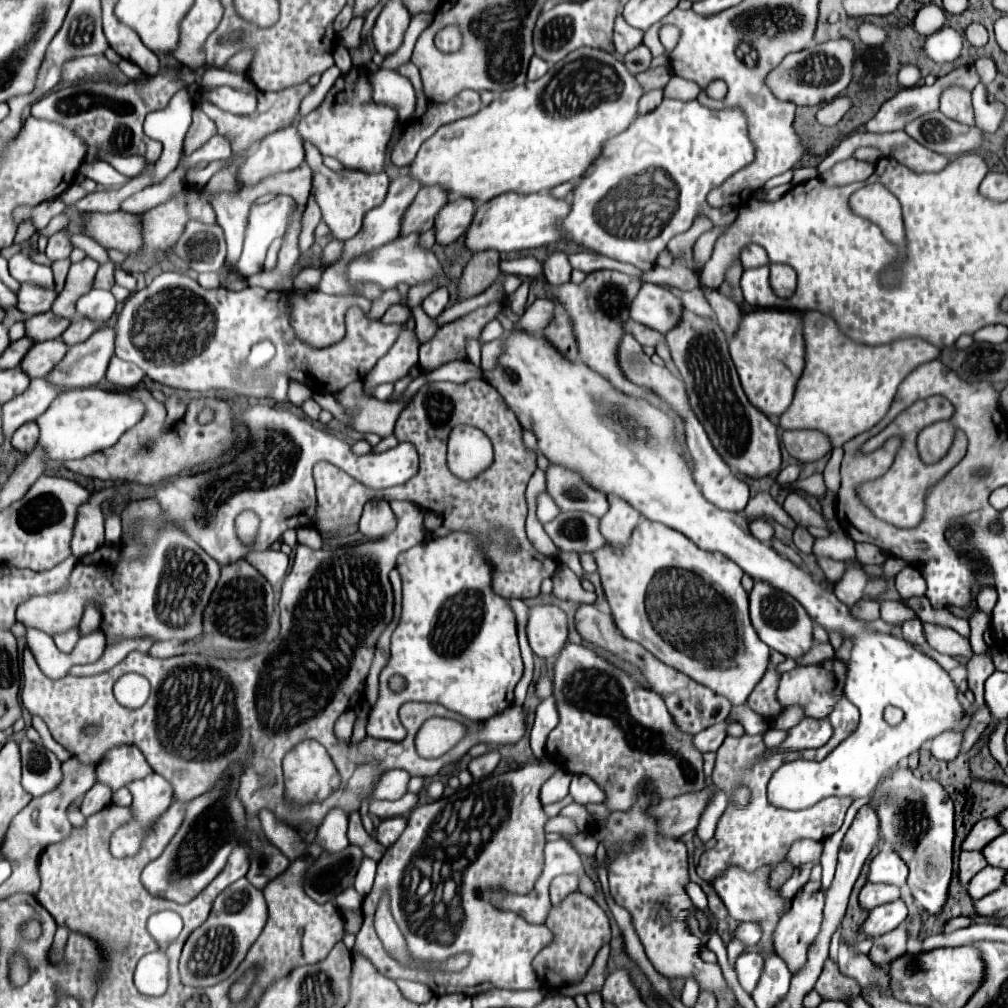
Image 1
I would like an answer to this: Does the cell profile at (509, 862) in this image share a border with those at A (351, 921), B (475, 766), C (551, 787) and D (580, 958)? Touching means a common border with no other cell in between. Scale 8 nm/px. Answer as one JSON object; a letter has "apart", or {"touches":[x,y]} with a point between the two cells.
{"A":{"touches":[362,921]},"B":{"touches":[483,777]},"C":{"touches":[542,786]},"D":{"touches":[551,932]}}

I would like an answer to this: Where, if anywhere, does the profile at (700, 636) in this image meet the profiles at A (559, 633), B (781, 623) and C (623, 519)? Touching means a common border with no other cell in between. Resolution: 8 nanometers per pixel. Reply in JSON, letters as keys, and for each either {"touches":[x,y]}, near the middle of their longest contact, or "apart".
{"A":"apart","B":{"touches":[753,627]},"C":{"touches":[629,537]}}

